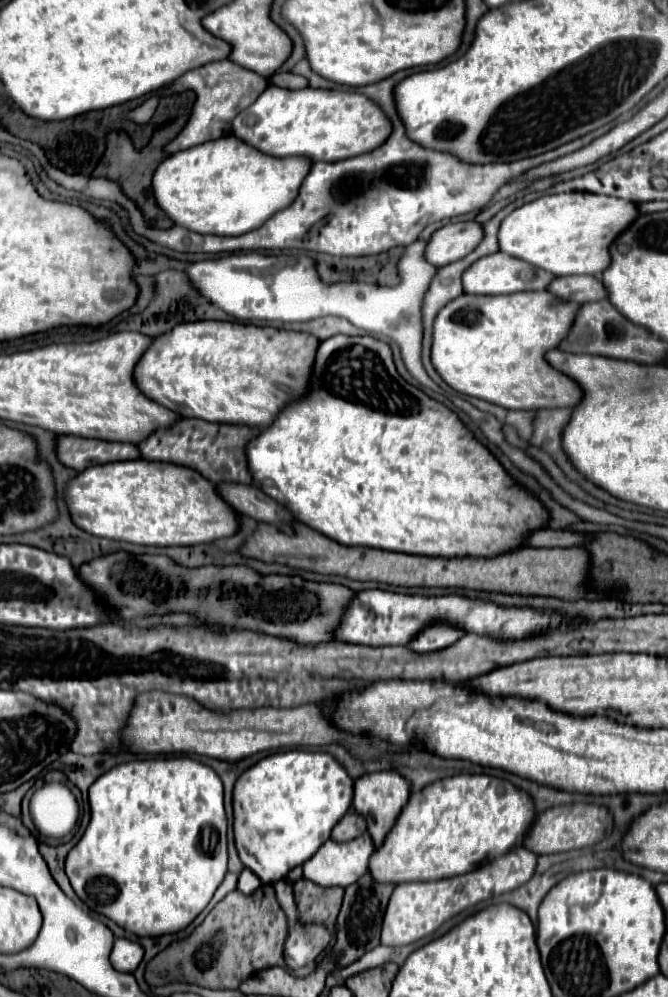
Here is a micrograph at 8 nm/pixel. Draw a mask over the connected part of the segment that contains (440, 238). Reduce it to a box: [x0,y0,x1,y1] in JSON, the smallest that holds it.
[426,221,484,267]

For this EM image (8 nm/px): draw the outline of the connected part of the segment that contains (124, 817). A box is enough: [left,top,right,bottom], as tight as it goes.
[66,757,228,937]

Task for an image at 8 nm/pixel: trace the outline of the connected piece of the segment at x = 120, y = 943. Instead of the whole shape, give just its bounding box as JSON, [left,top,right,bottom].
[110,939,144,973]

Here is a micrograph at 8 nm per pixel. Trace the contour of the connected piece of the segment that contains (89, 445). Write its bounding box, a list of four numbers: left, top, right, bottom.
[58,434,140,471]

